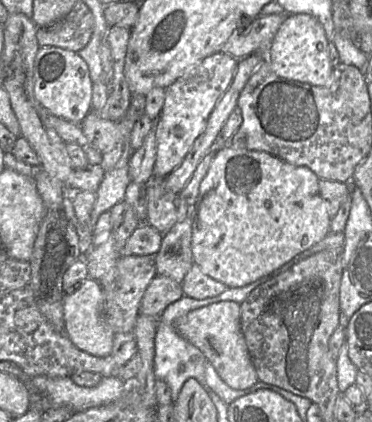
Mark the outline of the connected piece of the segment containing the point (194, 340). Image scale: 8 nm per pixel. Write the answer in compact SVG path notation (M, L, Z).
M224 301L192 310L176 321L176 329L204 354L220 378L232 389L245 390L259 381L241 330L239 303Z

